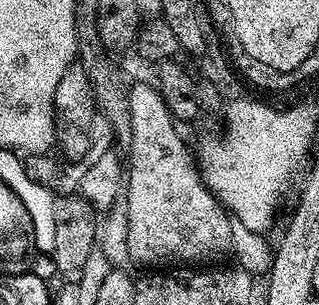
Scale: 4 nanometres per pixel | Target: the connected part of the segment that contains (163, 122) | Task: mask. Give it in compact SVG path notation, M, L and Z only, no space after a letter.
M150 81L132 82L128 91L130 119L133 125L133 146L126 173L131 177L126 203L129 206L129 256L144 268L196 268L201 264L216 264L232 248L232 224L219 199L204 186L193 151L176 131L177 123L163 100L159 89Z

